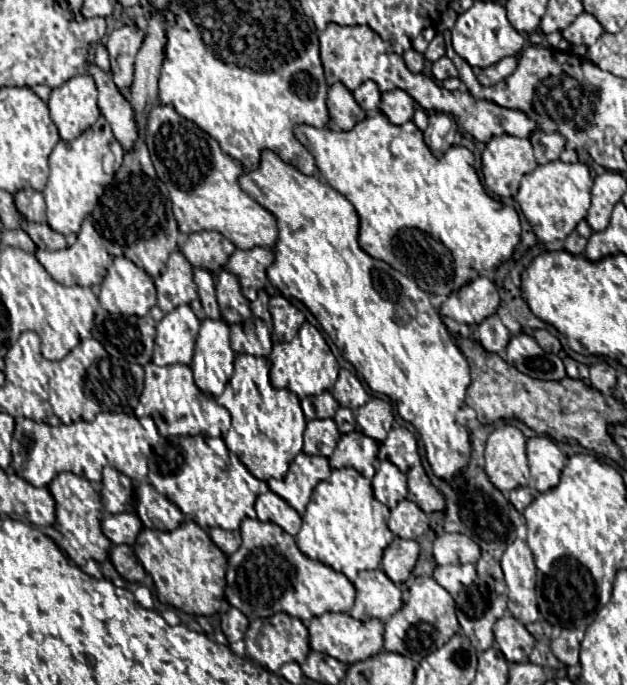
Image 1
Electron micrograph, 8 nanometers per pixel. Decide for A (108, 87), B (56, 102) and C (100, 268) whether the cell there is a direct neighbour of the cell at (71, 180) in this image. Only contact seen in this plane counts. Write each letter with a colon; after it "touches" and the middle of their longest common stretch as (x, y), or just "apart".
A: touches (112, 132)
B: touches (83, 132)
C: touches (80, 225)

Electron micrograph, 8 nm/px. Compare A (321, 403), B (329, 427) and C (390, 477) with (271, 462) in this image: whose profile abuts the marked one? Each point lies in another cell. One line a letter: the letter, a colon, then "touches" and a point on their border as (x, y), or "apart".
A: touches (303, 412)
B: touches (303, 436)
C: apart

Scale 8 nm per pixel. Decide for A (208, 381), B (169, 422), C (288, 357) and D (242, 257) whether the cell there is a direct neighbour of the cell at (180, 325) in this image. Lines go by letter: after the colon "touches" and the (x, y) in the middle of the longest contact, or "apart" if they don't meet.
A: touches (195, 343)
B: touches (170, 364)
C: apart
D: apart

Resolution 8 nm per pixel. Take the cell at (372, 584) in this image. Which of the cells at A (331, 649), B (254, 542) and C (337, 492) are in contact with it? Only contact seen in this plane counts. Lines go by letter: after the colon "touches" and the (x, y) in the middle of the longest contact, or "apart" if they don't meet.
A: touches (367, 620)
B: touches (354, 597)
C: touches (365, 570)

